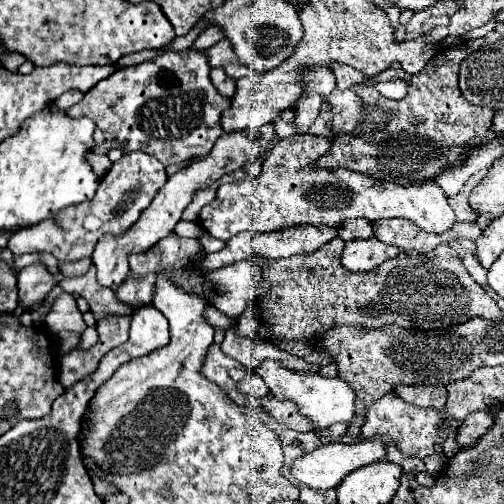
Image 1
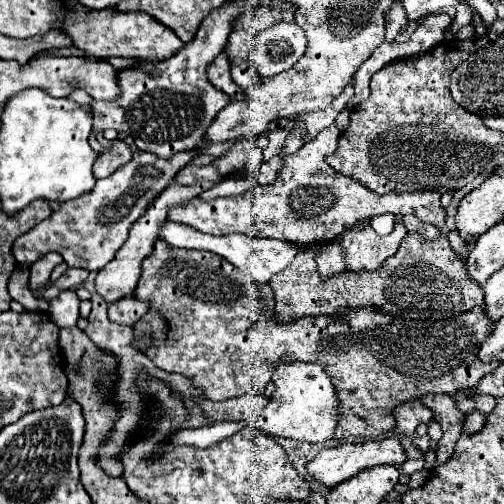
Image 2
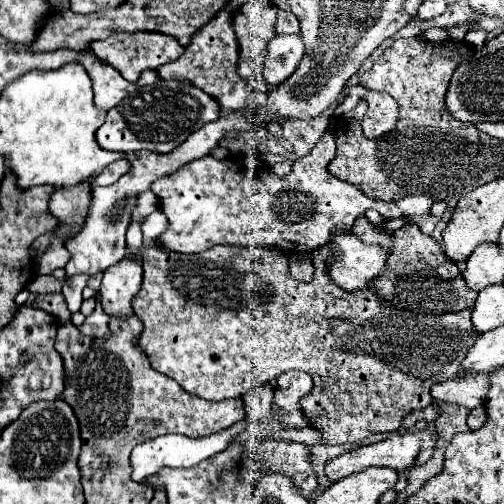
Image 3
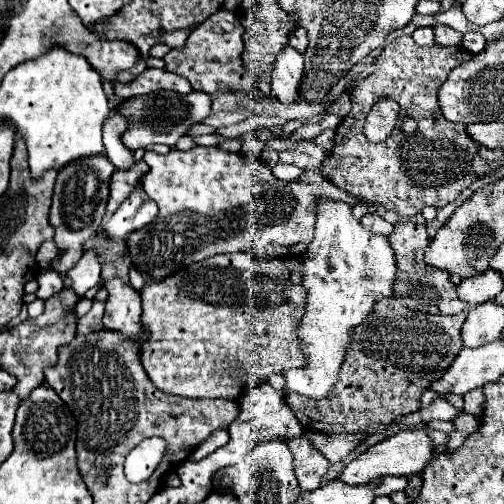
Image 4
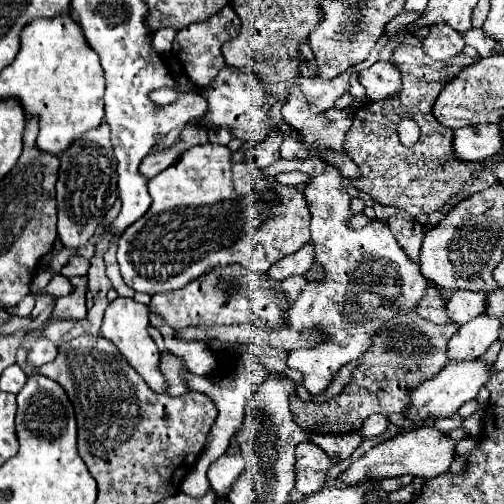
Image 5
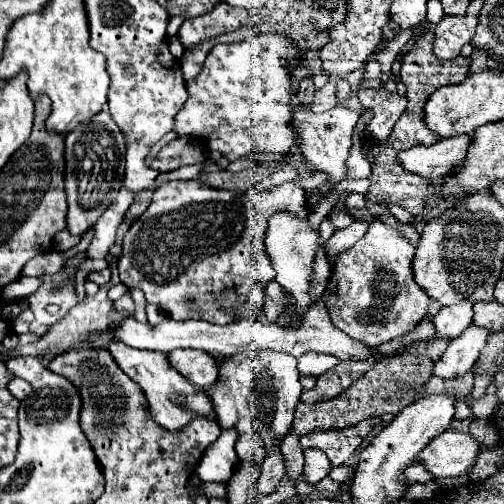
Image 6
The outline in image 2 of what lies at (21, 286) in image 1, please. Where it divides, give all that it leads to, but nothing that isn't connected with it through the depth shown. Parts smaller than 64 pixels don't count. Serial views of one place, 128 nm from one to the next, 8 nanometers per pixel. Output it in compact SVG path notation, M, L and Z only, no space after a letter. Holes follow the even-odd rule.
M50 252L50 254L42 256L38 262L34 262L30 266L30 288L36 290L38 286L44 286L48 282L48 278L50 278L50 272L60 262L62 262L62 256L58 252Z

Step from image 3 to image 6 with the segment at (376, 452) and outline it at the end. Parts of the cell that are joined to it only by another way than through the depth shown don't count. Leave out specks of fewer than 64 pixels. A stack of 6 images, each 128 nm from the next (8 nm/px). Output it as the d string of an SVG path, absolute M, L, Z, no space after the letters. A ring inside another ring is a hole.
M448 430L436 436L432 444L420 452L418 462L424 462L434 478L464 476L474 468L476 456L482 452L482 448L484 446L476 442L472 434ZM342 464L342 466L334 466L328 476L330 476L334 482L346 482L346 480L352 478L352 472L354 472L354 470L352 470L350 466L344 466L344 464Z

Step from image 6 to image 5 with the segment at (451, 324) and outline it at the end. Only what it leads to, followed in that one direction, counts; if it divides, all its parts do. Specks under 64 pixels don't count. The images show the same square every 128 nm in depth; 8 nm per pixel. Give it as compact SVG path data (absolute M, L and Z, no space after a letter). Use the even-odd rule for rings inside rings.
M458 290L456 294L450 296L450 300L446 302L446 314L450 318L450 322L456 324L466 324L472 318L480 316L484 312L484 292L464 292Z

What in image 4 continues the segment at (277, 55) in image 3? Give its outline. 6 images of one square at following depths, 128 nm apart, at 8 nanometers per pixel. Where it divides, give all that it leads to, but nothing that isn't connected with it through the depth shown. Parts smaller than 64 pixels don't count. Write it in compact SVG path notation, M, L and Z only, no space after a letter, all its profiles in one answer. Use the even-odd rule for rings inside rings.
M286 46L276 58L272 72L272 94L282 104L294 104L300 98L300 86L304 76L304 58L292 46Z

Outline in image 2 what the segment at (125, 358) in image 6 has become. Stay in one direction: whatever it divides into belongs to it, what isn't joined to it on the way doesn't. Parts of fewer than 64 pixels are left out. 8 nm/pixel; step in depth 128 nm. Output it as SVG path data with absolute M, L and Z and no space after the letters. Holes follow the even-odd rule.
M200 182L200 184L192 184L192 186L180 186L180 184L170 184L154 202L152 206L146 210L146 214L130 228L130 238L124 242L124 246L116 252L114 260L108 262L96 276L96 292L106 300L106 304L112 304L124 296L132 296L136 290L136 280L140 280L140 264L142 260L152 252L154 242L158 240L158 230L162 226L162 222L166 222L168 216L168 208L172 204L180 204L184 200L190 200L192 196L200 194L202 190L212 188L212 184L208 182Z

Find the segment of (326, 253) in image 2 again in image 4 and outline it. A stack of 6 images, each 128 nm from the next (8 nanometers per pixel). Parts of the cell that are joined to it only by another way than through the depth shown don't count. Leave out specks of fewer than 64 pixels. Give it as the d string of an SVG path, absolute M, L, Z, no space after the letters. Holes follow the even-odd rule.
M238 252L238 254L216 254L210 256L190 268L184 268L172 276L168 276L166 280L148 280L144 290L142 290L142 324L144 328L150 332L150 340L144 342L142 346L142 366L146 370L146 374L150 376L152 384L156 388L160 388L162 392L168 394L176 394L176 396L186 396L186 398L226 398L226 400L236 400L242 396L242 392L248 392L258 384L262 384L270 374L282 374L290 368L302 368L304 366L304 354L298 346L296 340L296 328L298 328L298 320L304 314L304 300L306 300L306 290L302 286L294 286L290 284L288 288L284 286L284 278L280 278L280 260L272 258L272 260L256 260L254 256L246 254L246 252ZM382 298L366 322L356 327L352 348L342 364L338 374L338 382L330 390L324 400L312 400L308 397L297 397L297 394L286 395L286 402L294 412L296 420L308 432L322 432L322 434L356 434L364 428L370 432L384 432L388 424L392 424L398 416L412 414L420 408L422 392L448 370L456 354L462 350L460 328L466 320L466 314L456 316L434 316L424 312L412 312L402 304L398 298Z

